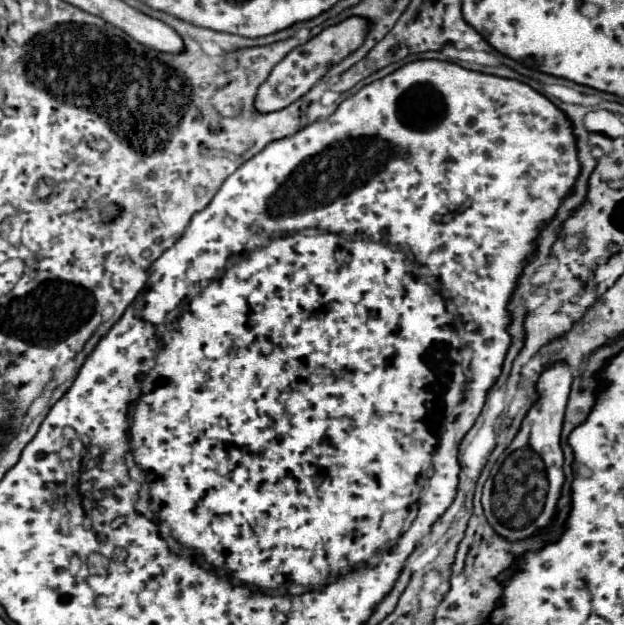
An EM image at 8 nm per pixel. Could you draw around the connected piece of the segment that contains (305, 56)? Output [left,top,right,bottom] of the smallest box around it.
[255,18,369,112]

